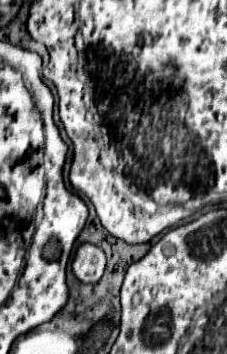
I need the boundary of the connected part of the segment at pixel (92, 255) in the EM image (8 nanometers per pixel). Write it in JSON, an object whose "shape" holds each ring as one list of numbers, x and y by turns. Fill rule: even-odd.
{"shape":[[83,244,73,256,73,274,83,284,97,284,105,272,105,254,93,244]]}

